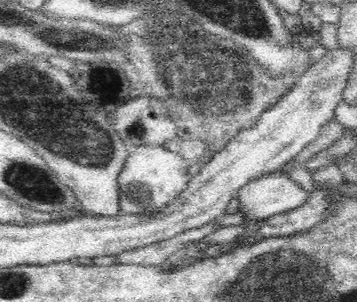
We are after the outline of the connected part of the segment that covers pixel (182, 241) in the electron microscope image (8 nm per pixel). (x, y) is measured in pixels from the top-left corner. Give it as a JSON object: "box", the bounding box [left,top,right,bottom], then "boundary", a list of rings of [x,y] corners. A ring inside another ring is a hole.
{"box":[115,219,221,267],"boundary":[[[217,219],[214,223],[183,232],[183,234],[179,234],[170,240],[115,254],[117,257],[115,265],[135,264],[160,267],[177,250],[183,249],[191,242],[201,242],[206,236],[221,230],[221,228],[219,219]]]}

